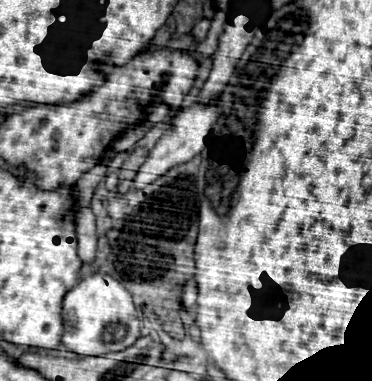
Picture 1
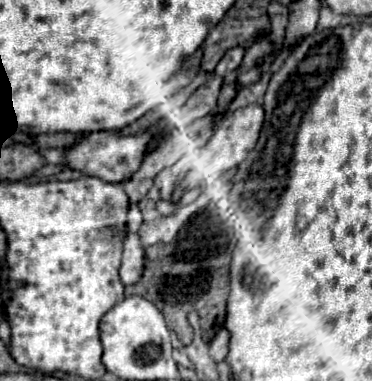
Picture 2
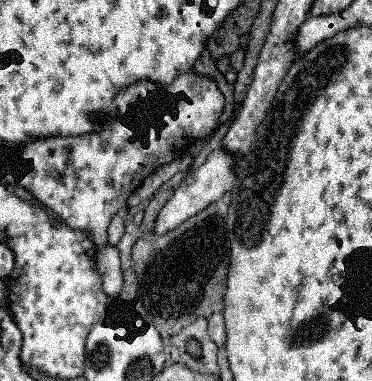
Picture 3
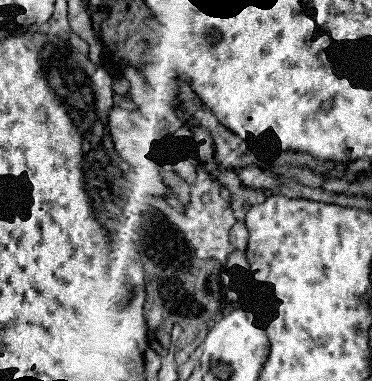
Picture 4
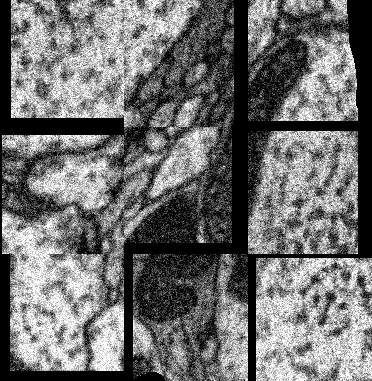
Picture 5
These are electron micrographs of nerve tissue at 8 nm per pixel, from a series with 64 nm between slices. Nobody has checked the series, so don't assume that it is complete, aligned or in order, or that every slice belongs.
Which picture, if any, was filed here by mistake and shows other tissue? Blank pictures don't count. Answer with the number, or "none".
none

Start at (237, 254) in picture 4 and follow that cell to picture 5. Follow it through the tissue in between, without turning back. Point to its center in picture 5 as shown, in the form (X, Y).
(115, 264)

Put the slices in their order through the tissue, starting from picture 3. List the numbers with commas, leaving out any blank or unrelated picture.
3, 1, 5, 2, 4

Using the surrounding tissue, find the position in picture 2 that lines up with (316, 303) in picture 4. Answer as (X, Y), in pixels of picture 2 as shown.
(57, 281)

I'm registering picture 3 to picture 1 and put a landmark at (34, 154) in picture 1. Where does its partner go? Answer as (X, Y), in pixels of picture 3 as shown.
(66, 187)

